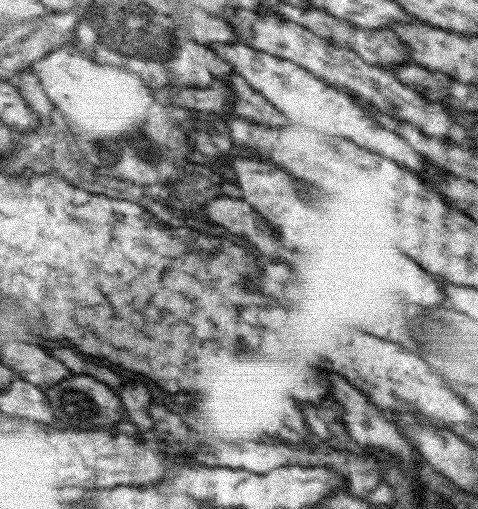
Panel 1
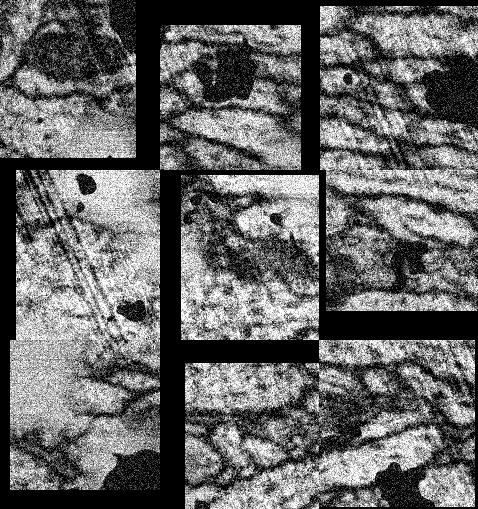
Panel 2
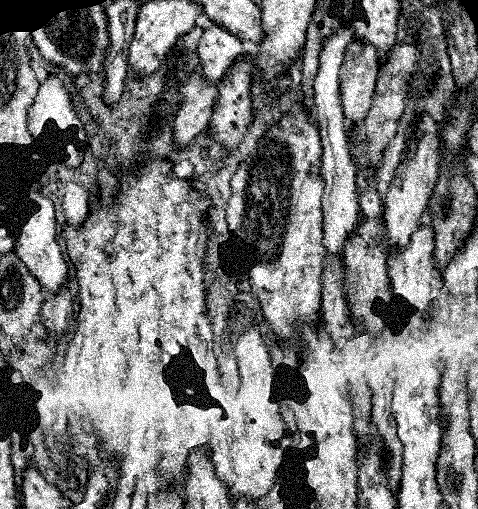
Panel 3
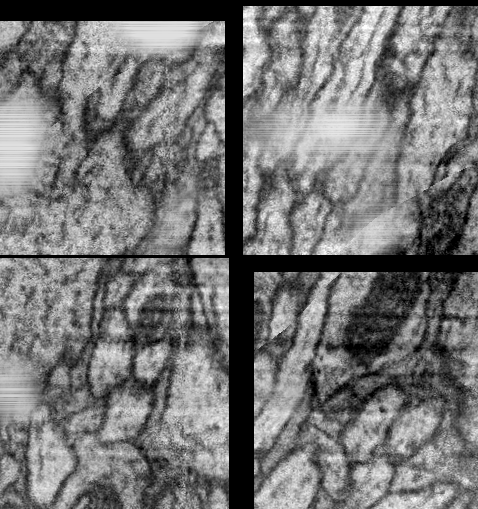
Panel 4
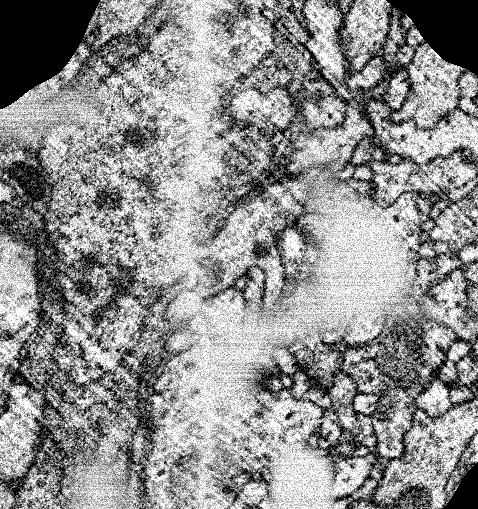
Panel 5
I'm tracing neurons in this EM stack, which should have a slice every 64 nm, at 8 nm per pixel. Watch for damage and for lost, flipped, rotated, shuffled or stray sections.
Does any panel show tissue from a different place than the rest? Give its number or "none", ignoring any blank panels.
5

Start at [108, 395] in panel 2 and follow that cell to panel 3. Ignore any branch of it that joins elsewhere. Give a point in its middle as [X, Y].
[36, 245]

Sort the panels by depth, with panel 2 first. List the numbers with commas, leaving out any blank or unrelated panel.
2, 1, 4, 3

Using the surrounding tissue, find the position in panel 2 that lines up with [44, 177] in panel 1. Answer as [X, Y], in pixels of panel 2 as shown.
[73, 235]

